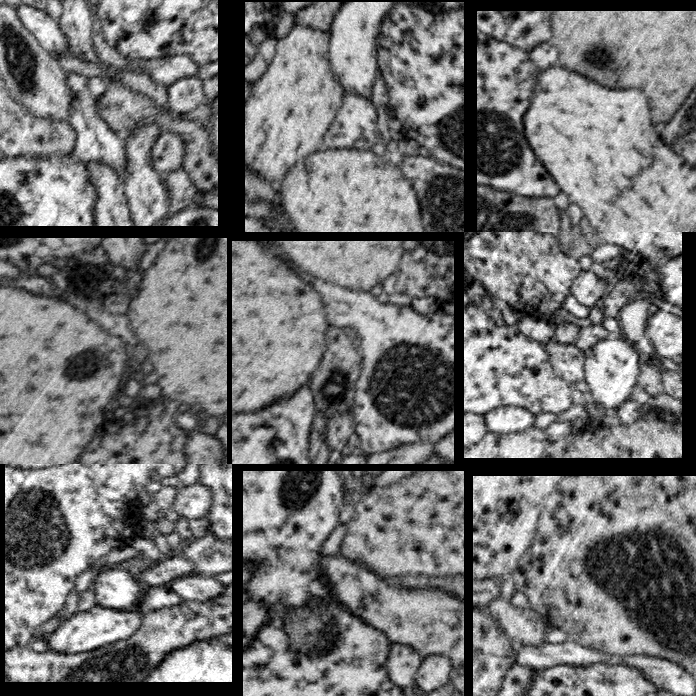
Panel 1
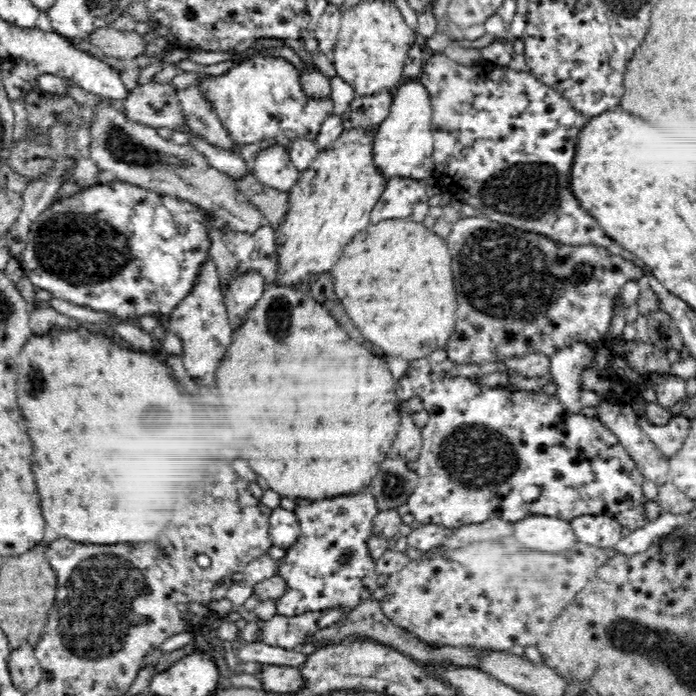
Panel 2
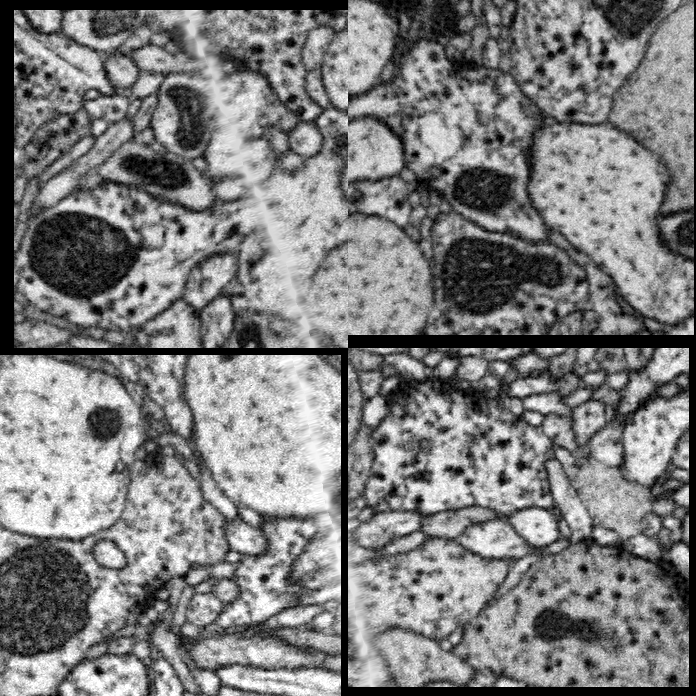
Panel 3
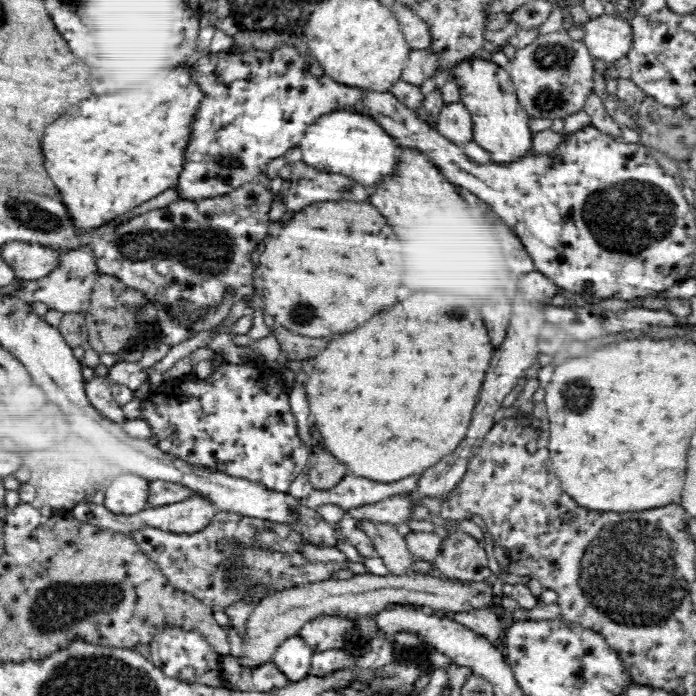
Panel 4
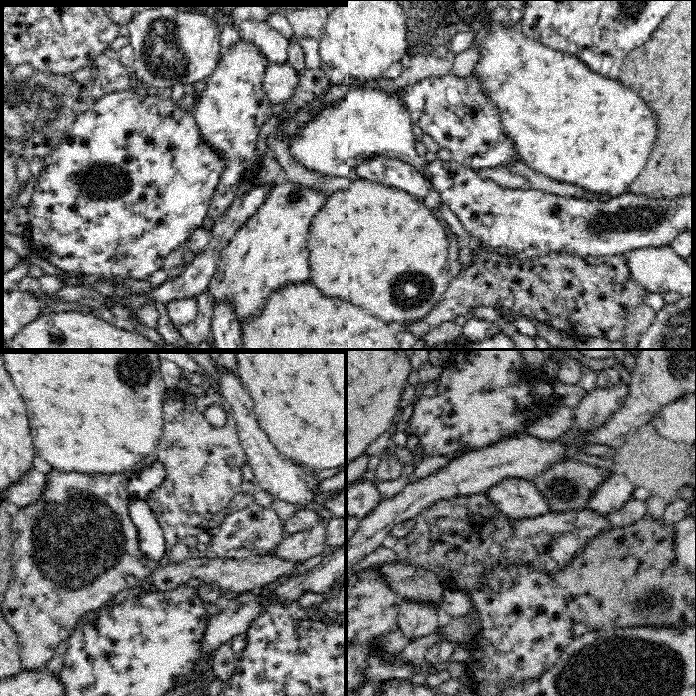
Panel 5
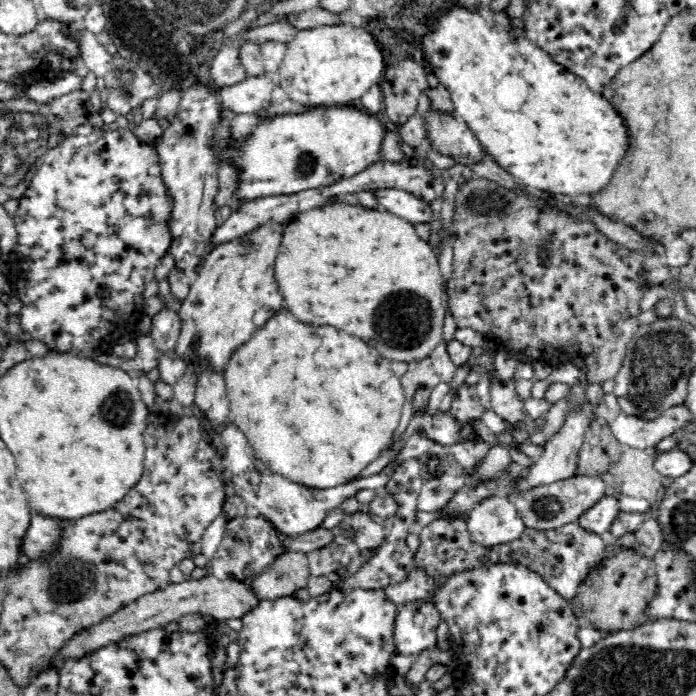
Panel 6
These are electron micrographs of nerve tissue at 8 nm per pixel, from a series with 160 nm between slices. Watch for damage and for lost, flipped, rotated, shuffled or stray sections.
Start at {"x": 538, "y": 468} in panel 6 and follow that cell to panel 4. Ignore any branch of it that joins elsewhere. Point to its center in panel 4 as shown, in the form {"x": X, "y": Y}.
{"x": 97, "y": 391}

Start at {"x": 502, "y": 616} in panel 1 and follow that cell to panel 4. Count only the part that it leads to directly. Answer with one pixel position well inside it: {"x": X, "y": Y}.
{"x": 277, "y": 618}

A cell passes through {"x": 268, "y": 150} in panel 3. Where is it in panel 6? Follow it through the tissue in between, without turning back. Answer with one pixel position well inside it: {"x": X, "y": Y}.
{"x": 252, "y": 96}

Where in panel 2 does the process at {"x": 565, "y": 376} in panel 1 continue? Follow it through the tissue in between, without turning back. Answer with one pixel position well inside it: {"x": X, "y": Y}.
{"x": 652, "y": 463}

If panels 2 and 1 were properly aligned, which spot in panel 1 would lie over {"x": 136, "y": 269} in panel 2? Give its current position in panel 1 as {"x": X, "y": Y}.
{"x": 54, "y": 219}

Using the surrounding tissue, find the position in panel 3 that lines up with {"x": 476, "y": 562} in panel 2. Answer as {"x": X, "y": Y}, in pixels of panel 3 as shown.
{"x": 417, "y": 555}

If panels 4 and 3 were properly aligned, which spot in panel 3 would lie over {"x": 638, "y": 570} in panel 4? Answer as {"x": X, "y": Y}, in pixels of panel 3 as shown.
{"x": 36, "y": 599}

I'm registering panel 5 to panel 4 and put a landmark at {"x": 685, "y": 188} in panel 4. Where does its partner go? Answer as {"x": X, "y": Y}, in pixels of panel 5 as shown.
{"x": 37, "y": 157}

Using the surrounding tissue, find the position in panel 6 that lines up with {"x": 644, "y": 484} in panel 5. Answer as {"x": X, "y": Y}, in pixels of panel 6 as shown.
{"x": 618, "y": 492}

